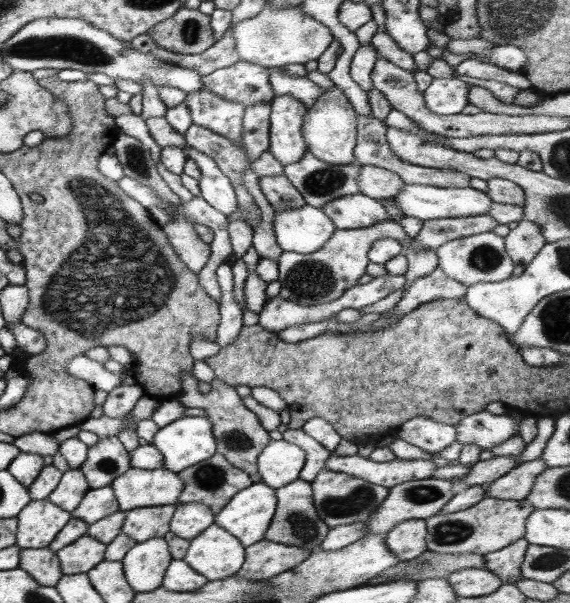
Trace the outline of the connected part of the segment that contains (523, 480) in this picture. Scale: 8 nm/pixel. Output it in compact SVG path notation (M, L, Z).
M541 457L518 463L506 475L486 485L487 496L498 499L524 499L530 493L535 477L546 467L546 462Z

